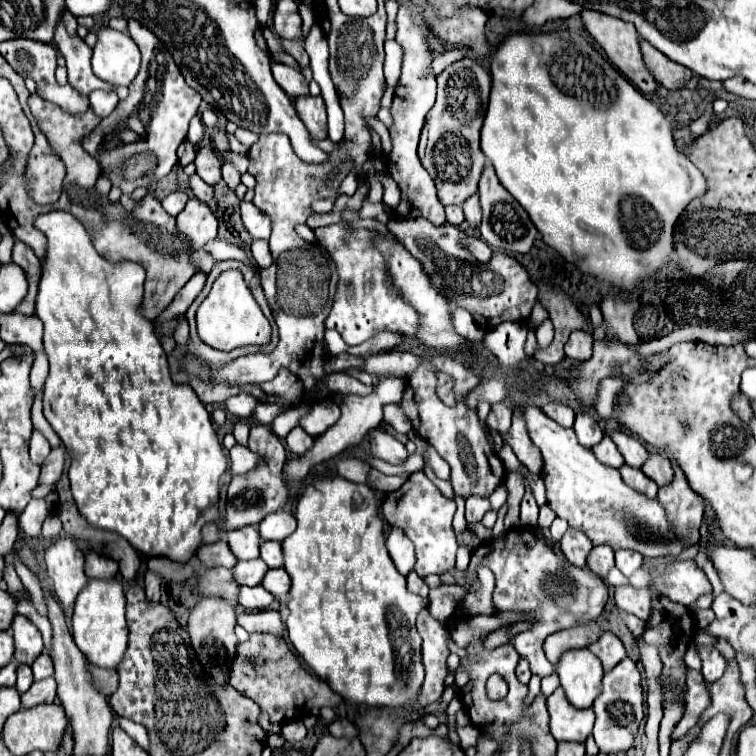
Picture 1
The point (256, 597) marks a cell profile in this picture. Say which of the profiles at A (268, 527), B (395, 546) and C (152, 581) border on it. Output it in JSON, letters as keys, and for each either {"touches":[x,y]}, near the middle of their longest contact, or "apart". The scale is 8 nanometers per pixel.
{"A":"apart","B":"apart","C":"apart"}

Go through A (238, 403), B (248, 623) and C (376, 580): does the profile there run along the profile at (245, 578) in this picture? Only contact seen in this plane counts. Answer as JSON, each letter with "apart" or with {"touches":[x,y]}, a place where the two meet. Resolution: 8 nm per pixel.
{"A":"apart","B":"apart","C":"apart"}

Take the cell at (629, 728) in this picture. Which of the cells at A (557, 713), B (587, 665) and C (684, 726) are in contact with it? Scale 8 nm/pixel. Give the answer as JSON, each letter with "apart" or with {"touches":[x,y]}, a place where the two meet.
{"A":{"touches":[594,719]},"B":{"touches":[601,691]},"C":"apart"}

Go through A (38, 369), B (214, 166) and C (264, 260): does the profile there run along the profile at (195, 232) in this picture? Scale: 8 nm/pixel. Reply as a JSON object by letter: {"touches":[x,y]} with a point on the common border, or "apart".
{"A":"apart","B":"apart","C":"apart"}

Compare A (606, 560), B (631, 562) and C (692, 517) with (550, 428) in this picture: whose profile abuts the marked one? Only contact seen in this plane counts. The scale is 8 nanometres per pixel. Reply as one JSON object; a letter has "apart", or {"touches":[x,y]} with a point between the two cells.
{"A":{"touches":[606,544]},"B":{"touches":[632,550]},"C":{"touches":[669,522]}}

